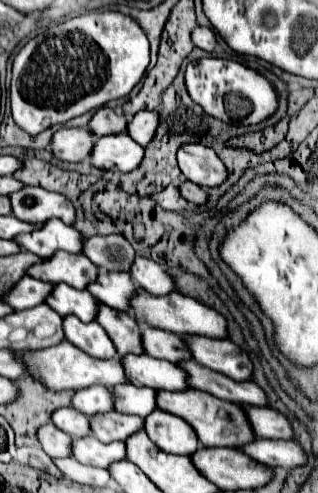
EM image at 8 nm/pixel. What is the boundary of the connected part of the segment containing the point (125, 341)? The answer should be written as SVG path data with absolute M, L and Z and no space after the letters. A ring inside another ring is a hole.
M102 304L96 320L110 334L120 358L124 358L126 354L144 354L142 332L140 332L134 316L120 312L120 310L112 310L110 306Z

